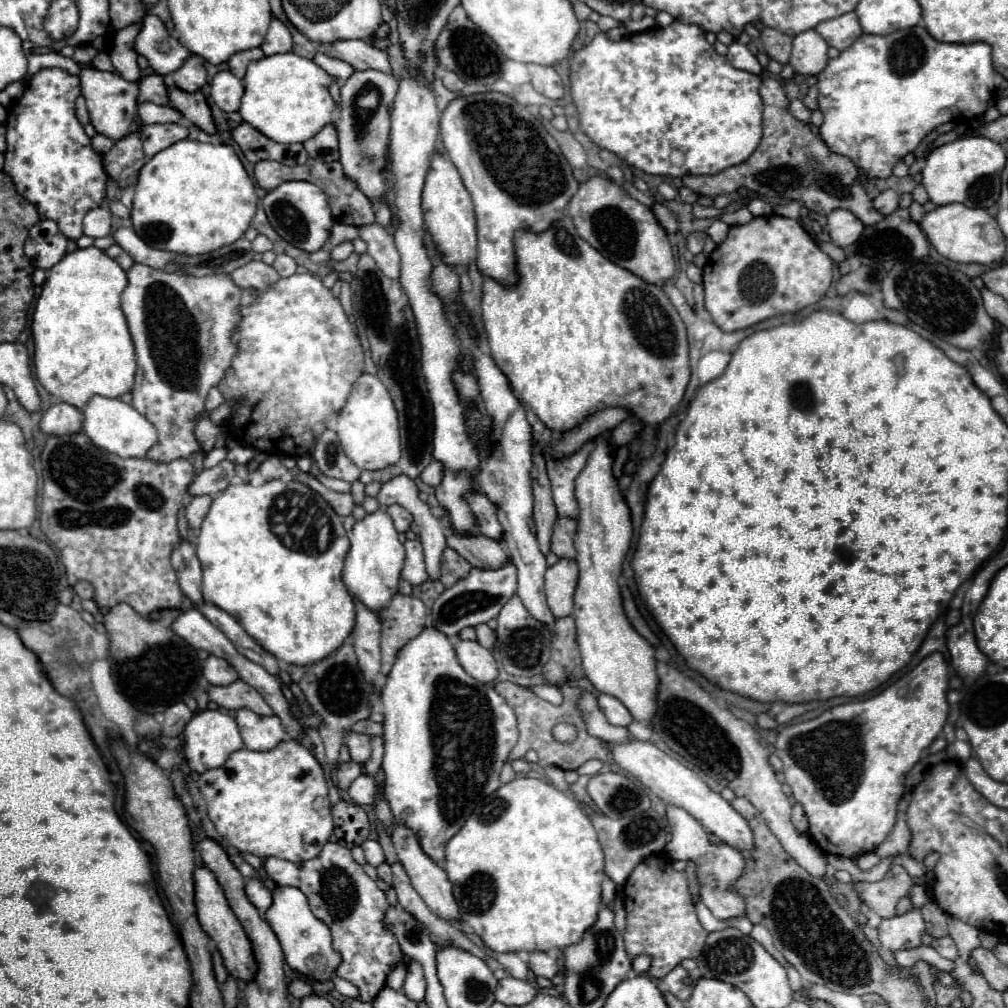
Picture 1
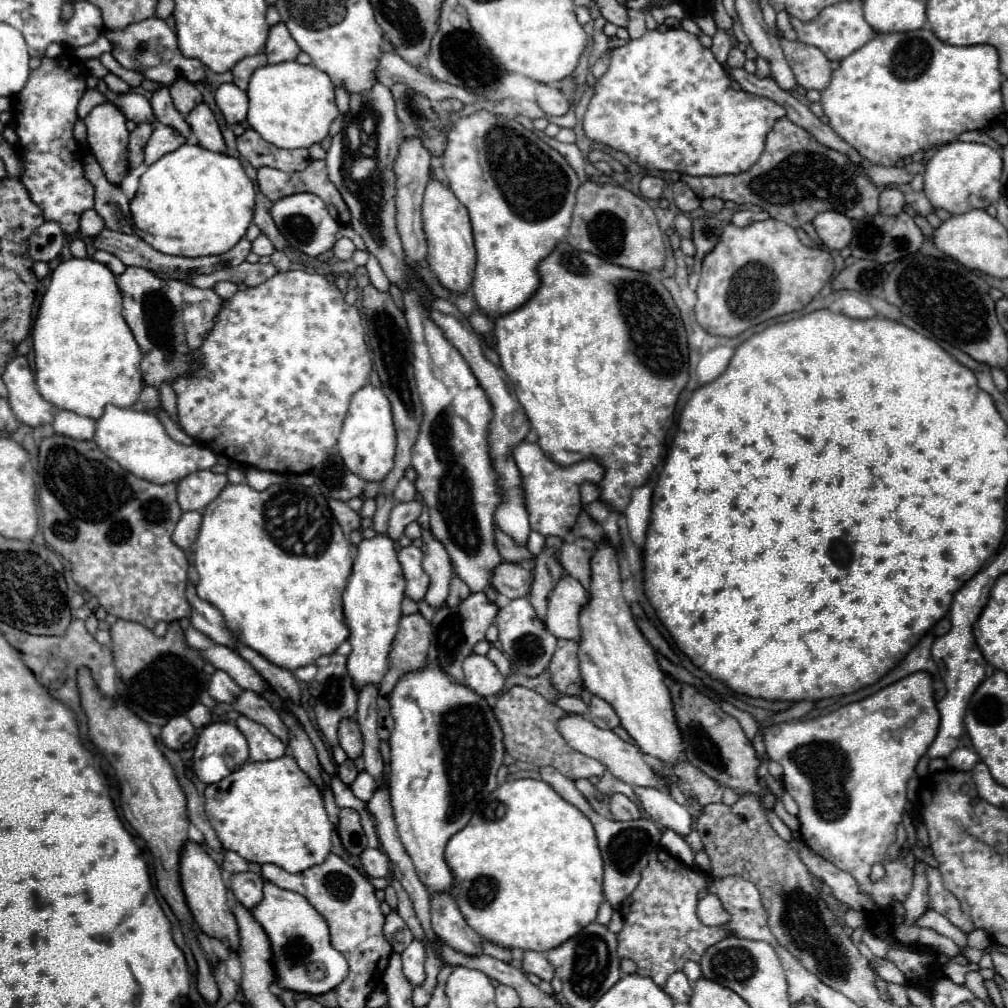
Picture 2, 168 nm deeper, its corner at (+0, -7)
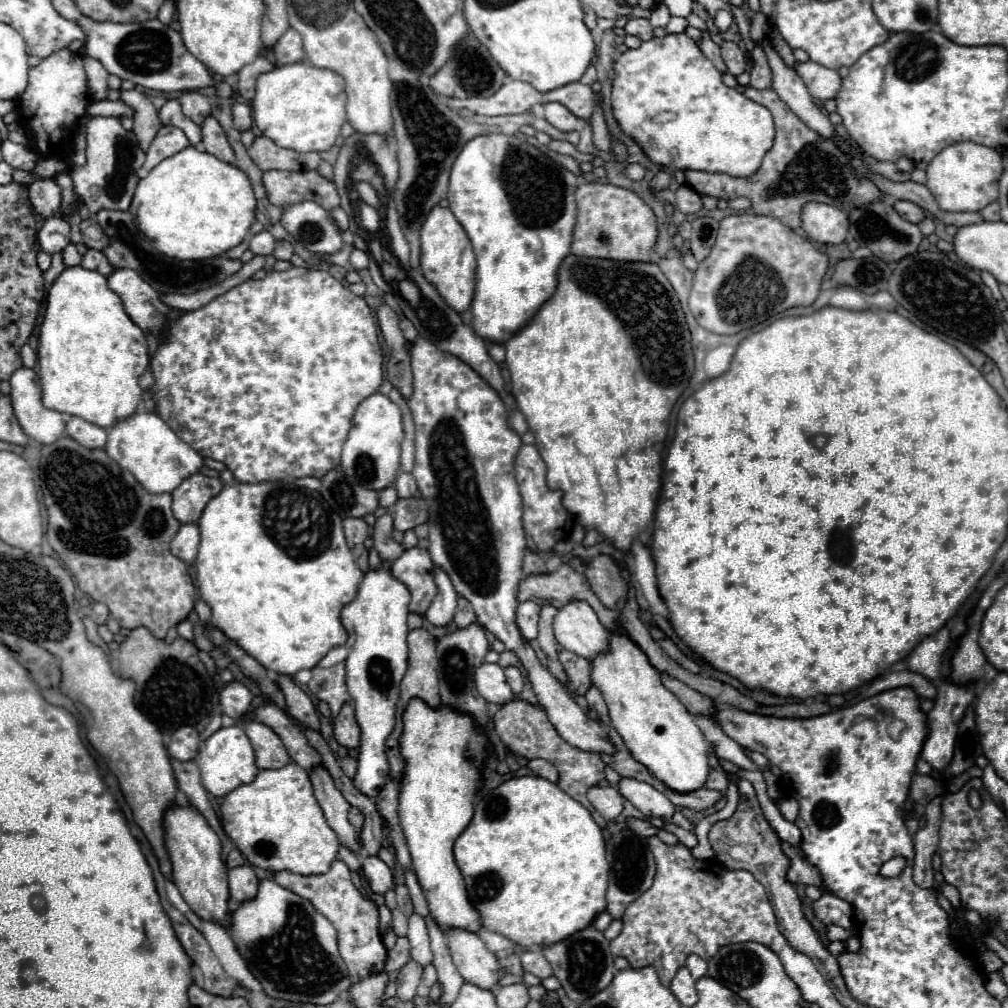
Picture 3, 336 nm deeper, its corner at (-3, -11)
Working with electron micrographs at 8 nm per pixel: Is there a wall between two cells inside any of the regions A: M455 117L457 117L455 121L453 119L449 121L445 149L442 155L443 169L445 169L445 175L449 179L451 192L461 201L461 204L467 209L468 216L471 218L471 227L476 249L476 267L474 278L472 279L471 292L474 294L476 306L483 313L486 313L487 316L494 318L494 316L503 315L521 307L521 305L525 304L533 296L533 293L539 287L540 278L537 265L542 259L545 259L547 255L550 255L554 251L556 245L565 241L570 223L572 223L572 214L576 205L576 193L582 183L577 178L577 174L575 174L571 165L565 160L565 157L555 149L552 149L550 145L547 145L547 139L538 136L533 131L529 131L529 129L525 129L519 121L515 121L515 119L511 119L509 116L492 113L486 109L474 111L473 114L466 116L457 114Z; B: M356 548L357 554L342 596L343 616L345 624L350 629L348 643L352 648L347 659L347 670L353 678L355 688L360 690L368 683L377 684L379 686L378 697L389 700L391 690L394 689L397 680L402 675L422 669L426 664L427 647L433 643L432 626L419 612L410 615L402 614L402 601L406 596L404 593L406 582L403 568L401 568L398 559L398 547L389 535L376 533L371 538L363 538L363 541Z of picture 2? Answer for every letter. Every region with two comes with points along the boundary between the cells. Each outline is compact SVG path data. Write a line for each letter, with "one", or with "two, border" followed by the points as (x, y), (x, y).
A: one
B: two, border (402, 614), (398, 620), (397, 629), (388, 650), (387, 667), (379, 686)

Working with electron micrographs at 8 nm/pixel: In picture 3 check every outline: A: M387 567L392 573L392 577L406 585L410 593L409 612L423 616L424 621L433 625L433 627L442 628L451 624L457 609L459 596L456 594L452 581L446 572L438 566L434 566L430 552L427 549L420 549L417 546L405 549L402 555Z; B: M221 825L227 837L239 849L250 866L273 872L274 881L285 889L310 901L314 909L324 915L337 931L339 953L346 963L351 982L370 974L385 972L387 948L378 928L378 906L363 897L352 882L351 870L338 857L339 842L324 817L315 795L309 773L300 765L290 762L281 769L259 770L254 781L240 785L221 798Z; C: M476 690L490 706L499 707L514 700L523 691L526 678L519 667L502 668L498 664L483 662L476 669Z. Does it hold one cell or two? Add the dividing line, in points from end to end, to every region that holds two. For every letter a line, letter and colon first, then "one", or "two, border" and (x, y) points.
A: two, border (435, 566), (433, 568), (433, 578), (437, 591), (424, 616)
B: two, border (338, 857), (325, 872), (320, 874), (297, 874), (285, 869), (273, 872)
C: two, border (503, 669), (506, 682), (516, 696)

